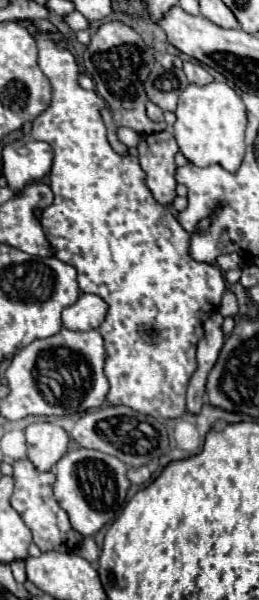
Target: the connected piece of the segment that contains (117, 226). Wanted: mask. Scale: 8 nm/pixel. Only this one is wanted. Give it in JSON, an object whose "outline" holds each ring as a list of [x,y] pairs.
{"outline":[[[23,19],[21,21],[29,33],[35,37],[37,41],[37,47],[39,47],[39,67],[41,71],[45,73],[45,77],[49,77],[49,83],[51,83],[51,89],[53,89],[53,99],[51,99],[51,107],[41,113],[35,121],[33,121],[33,127],[31,127],[31,137],[35,141],[45,141],[53,147],[55,151],[55,161],[53,161],[53,167],[51,167],[51,173],[49,173],[49,179],[51,179],[51,191],[55,195],[53,203],[43,211],[41,215],[41,227],[45,231],[45,237],[47,241],[53,245],[55,249],[55,257],[71,267],[75,267],[77,271],[77,283],[79,283],[79,289],[83,293],[95,293],[99,295],[101,299],[107,301],[109,305],[109,311],[107,311],[107,317],[105,321],[101,323],[99,327],[99,333],[103,335],[103,341],[105,341],[105,377],[109,379],[109,393],[107,393],[107,401],[111,405],[125,405],[125,407],[131,407],[139,413],[149,413],[151,417],[161,417],[161,419],[177,419],[181,415],[185,415],[185,391],[187,391],[187,383],[191,379],[191,375],[195,373],[197,369],[197,359],[195,359],[195,351],[197,351],[197,343],[199,339],[203,337],[203,321],[221,305],[221,297],[223,293],[227,291],[225,287],[225,279],[223,279],[223,273],[219,267],[215,265],[209,265],[209,263],[199,263],[199,261],[193,261],[189,257],[189,239],[191,235],[177,223],[177,219],[173,217],[173,213],[163,207],[161,203],[157,203],[153,199],[153,195],[149,193],[147,185],[145,185],[145,173],[143,169],[139,167],[139,161],[137,157],[123,157],[123,155],[117,155],[109,141],[107,141],[107,133],[105,133],[105,125],[103,125],[103,119],[101,119],[101,109],[105,107],[105,101],[95,93],[95,91],[85,91],[77,77],[79,77],[79,65],[75,61],[75,57],[71,55],[71,51],[67,47],[59,47],[59,41],[65,41],[65,35],[59,33],[59,31],[39,31],[31,19]]]}

